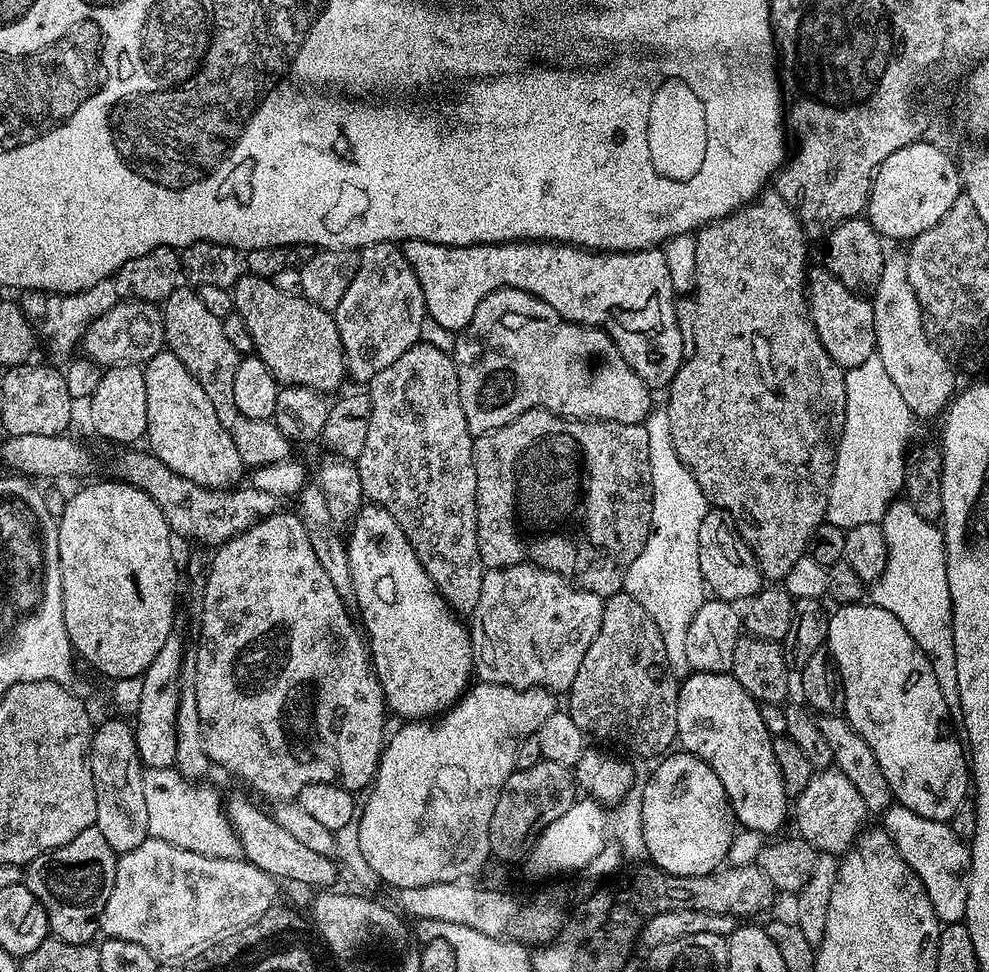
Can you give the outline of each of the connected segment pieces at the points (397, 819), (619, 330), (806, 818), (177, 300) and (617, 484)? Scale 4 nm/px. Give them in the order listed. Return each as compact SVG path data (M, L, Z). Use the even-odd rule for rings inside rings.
M476 682L469 687L468 691L439 718L431 722L404 722L399 726L396 733L387 737L384 751L380 753L380 765L376 768L376 779L370 785L368 801L362 811L360 825L358 826L358 844L362 855L369 862L373 874L386 883L393 884L396 890L401 888L417 888L418 886L430 886L438 882L454 882L455 880L467 881L475 872L484 868L484 863L490 860L490 818L494 818L494 806L498 806L498 794L502 794L502 786L506 778L516 771L514 754L518 742L522 738L535 734L546 722L550 713L557 711L557 697L547 688L511 688L505 684L485 684Z
M406 240L402 244L406 262L414 270L424 295L424 311L427 319L451 334L459 334L474 318L474 310L482 298L499 288L522 290L542 298L546 306L554 306L562 318L571 324L585 324L601 328L618 346L622 358L646 382L649 389L667 389L674 374L678 374L685 358L682 354L682 329L675 317L678 293L672 289L670 270L659 247L643 248L637 252L591 252L588 248L576 248L572 244L551 242L517 242L515 244L477 244L476 246L442 246L434 242Z
M833 766L813 771L806 788L795 797L794 820L795 816L799 839L810 842L817 853L829 852L831 856L839 857L851 848L865 827L864 819L869 819L870 813L858 790L854 790L850 778Z
M181 286L162 302L164 313L164 343L167 351L173 352L190 370L193 378L202 386L210 406L214 406L214 414L218 414L218 422L234 438L234 446L238 446L238 454L249 469L270 466L274 462L282 462L293 455L294 445L278 430L272 420L255 420L246 418L242 410L234 403L234 370L238 370L242 356L230 346L226 334L222 331L222 320L214 318L210 310L206 310L199 291L192 286Z
M532 408L528 412L523 412L514 422L510 422L501 428L495 428L489 432L482 433L475 437L472 442L472 457L474 458L474 470L476 471L476 509L478 510L478 554L482 558L485 569L509 568L515 564L537 564L539 568L550 570L562 578L566 578L575 584L577 588L585 588L587 592L593 592L605 598L612 596L615 592L621 591L626 578L626 570L630 570L630 562L642 554L642 546L646 546L648 531L652 528L652 467L650 466L650 438L646 434L643 424L623 424L613 420L569 420L567 416L556 416L552 412L547 412L544 408Z

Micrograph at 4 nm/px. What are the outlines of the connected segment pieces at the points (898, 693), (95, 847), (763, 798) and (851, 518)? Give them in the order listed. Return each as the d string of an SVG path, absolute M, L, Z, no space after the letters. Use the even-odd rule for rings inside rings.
M871 602L841 604L835 610L837 612L833 611L828 618L826 647L832 653L844 686L844 719L866 738L866 746L874 750L874 758L878 758L886 782L890 782L895 803L914 810L914 814L922 814L922 818L948 822L958 804L969 795L970 760L948 717L946 698L942 698L942 690L938 690L938 678L934 678L930 658L926 658L918 642L906 634L906 626L902 626L890 610L882 610Z
M93 826L82 830L78 838L70 838L66 846L58 846L54 850L44 852L26 865L22 876L23 883L28 885L34 898L42 902L42 910L46 910L48 919L48 931L55 939L71 944L91 944L97 939L100 932L100 915L106 906L106 898L110 898L110 890L114 890L117 859L118 853L110 846L110 842L106 842L102 830Z
M692 672L683 677L678 694L678 744L683 751L697 756L722 782L732 812L741 829L769 834L776 832L790 816L790 797L784 788L778 762L774 762L772 737L762 722L760 704L727 672Z
M871 355L862 365L847 369L844 381L844 431L836 444L836 465L832 467L824 519L847 530L859 524L879 524L893 500L903 493L908 443L918 420L903 401L879 355Z

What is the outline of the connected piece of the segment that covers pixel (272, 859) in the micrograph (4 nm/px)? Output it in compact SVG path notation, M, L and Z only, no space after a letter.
M242 796L227 797L226 811L228 821L232 823L232 829L240 839L243 859L258 866L258 870L270 874L277 881L293 880L296 884L309 884L310 887L316 888L315 890L327 889L335 882L337 861L332 856L318 854L304 843L297 842L294 834L290 834L290 830L282 830L282 826L278 826L276 819L269 813L267 816Z

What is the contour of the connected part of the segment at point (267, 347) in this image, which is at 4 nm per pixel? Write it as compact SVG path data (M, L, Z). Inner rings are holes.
M246 274L231 289L235 311L250 329L254 338L254 352L274 374L281 385L297 384L325 394L346 380L342 338L338 334L335 315L327 308L320 308L305 296L282 294L271 280Z

